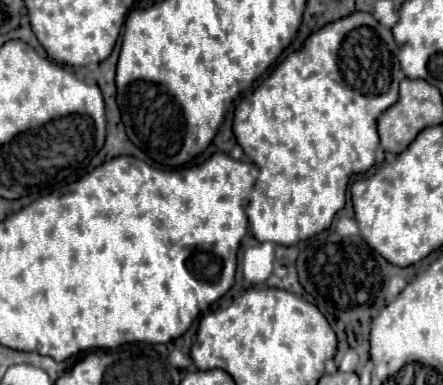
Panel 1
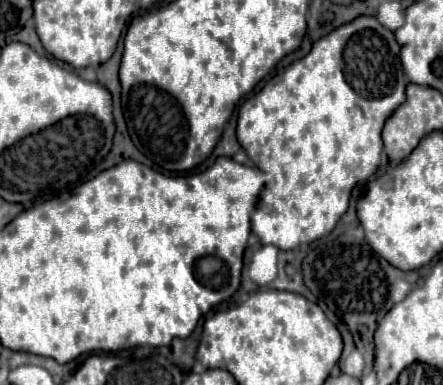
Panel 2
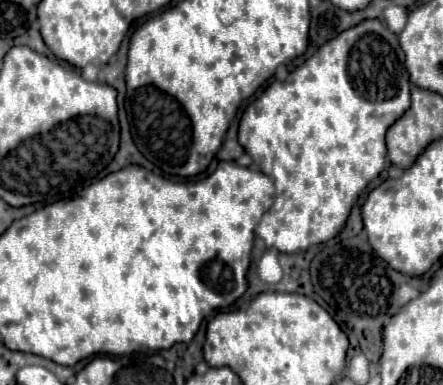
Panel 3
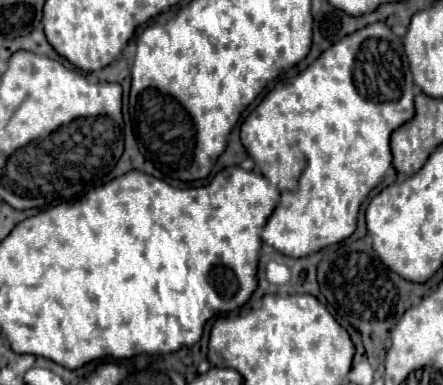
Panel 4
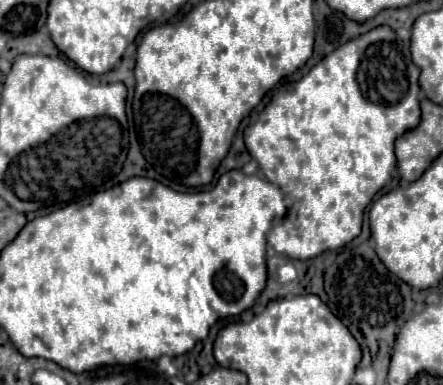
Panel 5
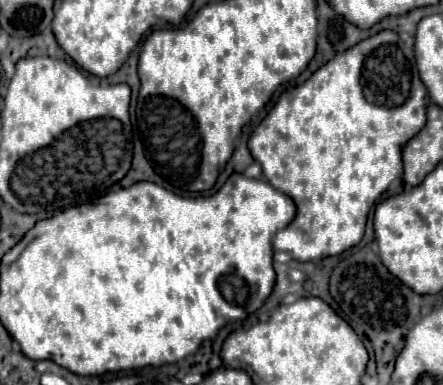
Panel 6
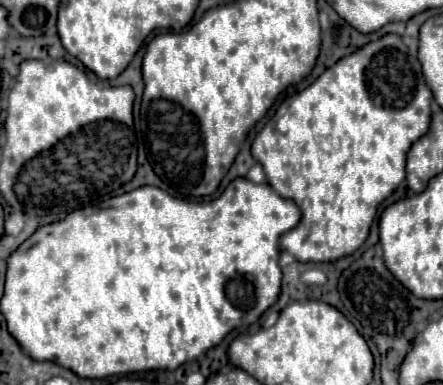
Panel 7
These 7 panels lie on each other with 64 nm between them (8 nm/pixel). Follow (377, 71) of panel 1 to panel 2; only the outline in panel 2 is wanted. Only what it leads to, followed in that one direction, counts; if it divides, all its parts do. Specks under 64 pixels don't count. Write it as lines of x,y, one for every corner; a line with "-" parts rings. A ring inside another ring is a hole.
360,16
318,40
308,56
292,62
284,74
268,80
258,94
240,106
238,142
250,160
270,178
252,214
252,232
262,244
294,250
334,230
350,206
354,186
366,182
380,166
384,148
382,128
396,108
404,104
406,84
394,32
384,28
374,16

